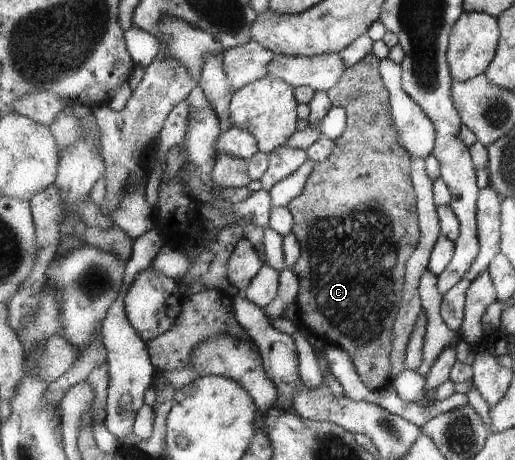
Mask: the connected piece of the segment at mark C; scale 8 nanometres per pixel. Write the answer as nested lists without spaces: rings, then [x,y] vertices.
[[[369,54],[359,64],[347,68],[339,84],[328,90],[333,106],[347,111],[347,128],[335,141],[334,153],[326,161],[316,163],[305,192],[289,206],[294,216],[292,233],[299,239],[302,250],[293,268],[300,280],[297,303],[301,326],[308,327],[327,344],[346,350],[352,356],[363,384],[373,390],[389,386],[391,380],[390,354],[394,324],[404,297],[406,264],[422,235],[418,221],[418,194],[412,181],[412,158],[398,139],[390,92],[379,76],[379,64],[381,59]]]

